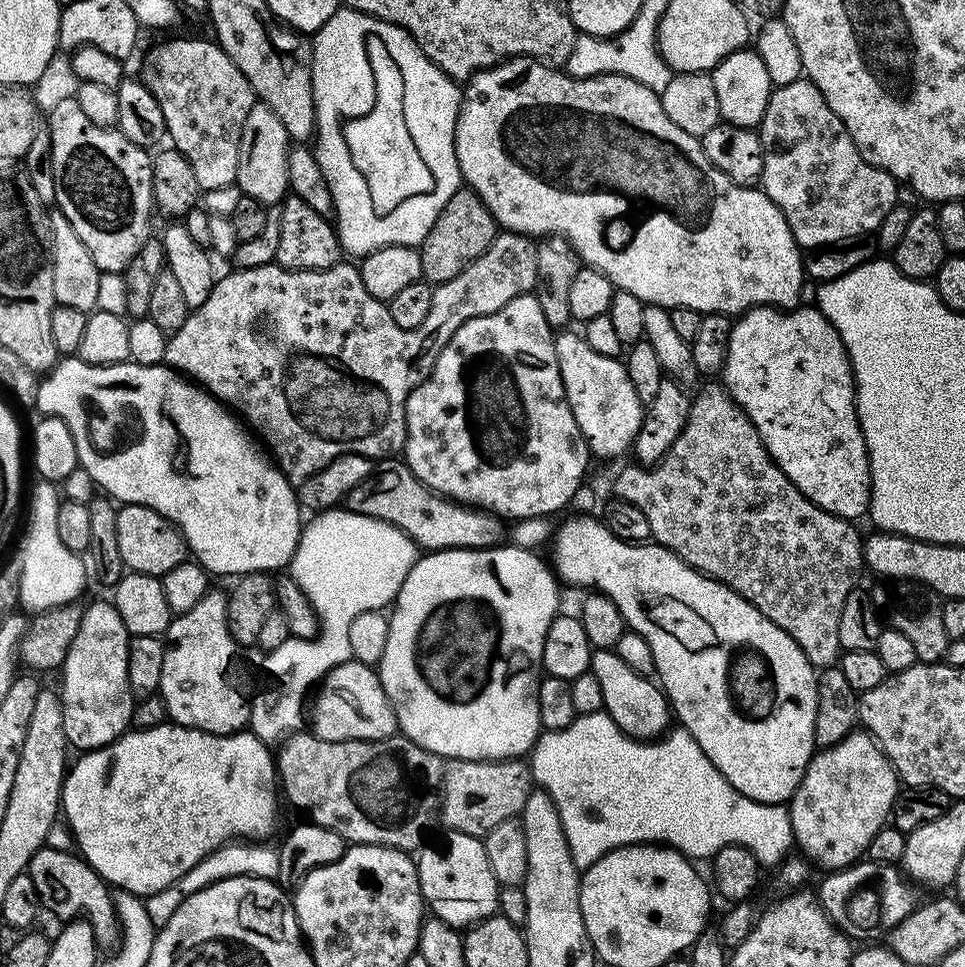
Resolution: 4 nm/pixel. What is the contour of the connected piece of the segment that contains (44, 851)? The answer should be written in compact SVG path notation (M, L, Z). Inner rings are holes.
M45 846L38 849L28 863L27 874L34 881L38 898L45 909L48 908L60 919L67 922L83 918L90 922L96 935L96 943L101 949L112 950L120 943L120 923L116 907L112 901L113 889L107 880L103 880L93 868L84 861L84 857L75 851Z

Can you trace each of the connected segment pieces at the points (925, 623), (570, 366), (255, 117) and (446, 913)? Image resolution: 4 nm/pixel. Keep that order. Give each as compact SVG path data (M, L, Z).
M911 580L899 582L880 582L877 588L871 589L872 601L876 604L876 611L880 613L883 623L887 627L901 632L914 646L914 654L921 664L939 664L948 655L949 638L946 634L946 625L942 623L942 606L944 600L932 588L925 584L917 584Z
M561 331L555 337L556 357L574 422L578 422L578 430L584 435L593 457L620 458L618 456L627 453L636 440L642 426L644 404L634 390L634 382L630 382L627 367L617 357L590 350L579 331L568 331Z
M257 102L246 118L246 126L242 126L235 187L259 204L279 205L290 192L287 176L289 149L288 131L282 126L282 118L278 118L270 106Z
M451 830L443 834L445 836L441 840L436 840L433 844L425 843L419 849L416 872L420 876L420 889L424 895L427 911L435 919L446 922L452 928L467 930L487 916L497 915L501 885L497 884L494 878L494 870L490 870L490 862L486 858L486 850L481 837Z

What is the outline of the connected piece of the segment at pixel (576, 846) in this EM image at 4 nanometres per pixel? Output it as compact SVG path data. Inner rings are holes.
M607 711L577 716L566 730L541 731L530 753L533 781L554 798L566 830L566 842L577 870L594 866L615 848L627 844L663 844L689 858L711 858L718 850L733 844L749 848L765 869L775 869L793 851L790 814L783 804L763 804L746 798L702 754L698 742L684 728L673 727L663 736L646 741L627 736Z

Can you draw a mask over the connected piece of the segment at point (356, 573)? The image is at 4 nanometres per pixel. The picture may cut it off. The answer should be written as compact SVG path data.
M329 510L313 515L311 519L309 524L307 521L303 525L296 553L292 555L290 574L306 594L312 609L316 611L316 617L320 619L320 634L310 640L289 638L286 642L282 642L282 646L278 646L263 657L264 672L268 675L268 681L257 696L255 693L252 700L250 731L252 735L265 742L283 741L305 727L306 701L310 693L334 666L352 659L348 637L350 622L354 622L354 618L358 618L358 614L366 610L387 609L400 593L406 574L418 559L416 543L392 524L347 510Z

